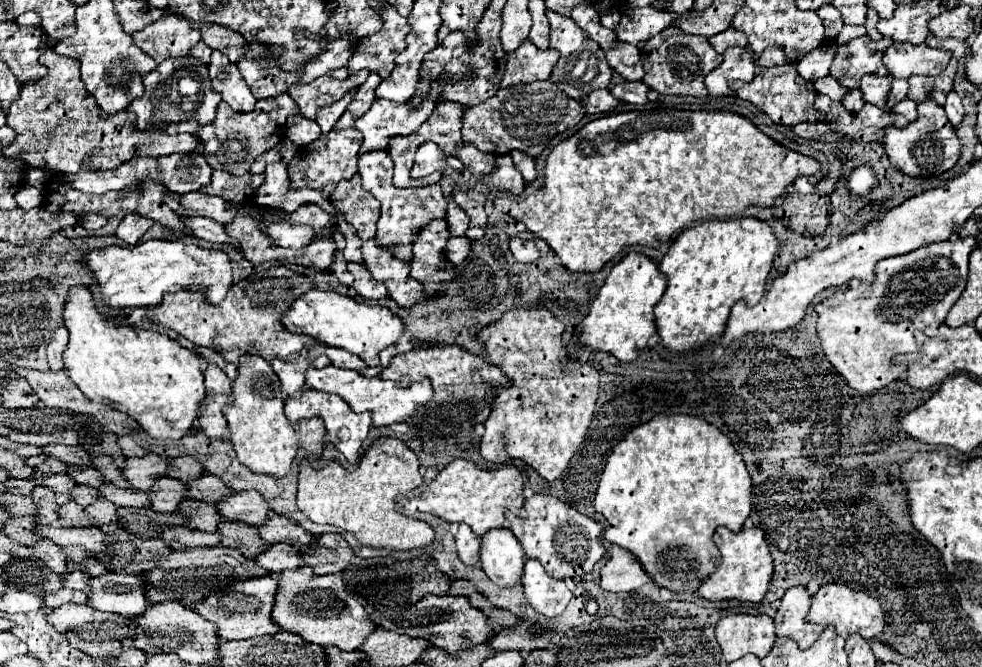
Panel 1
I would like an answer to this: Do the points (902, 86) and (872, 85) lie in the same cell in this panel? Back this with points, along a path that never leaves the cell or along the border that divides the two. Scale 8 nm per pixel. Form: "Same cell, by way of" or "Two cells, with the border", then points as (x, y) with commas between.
Two cells, with the border (891, 78), (891, 91), (888, 99), (888, 107), (891, 108)

